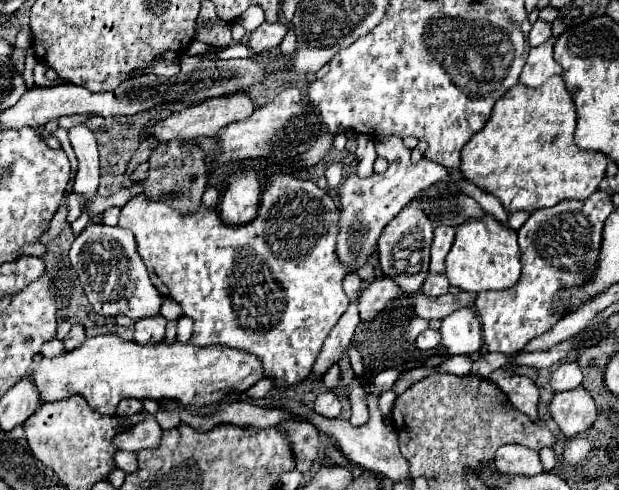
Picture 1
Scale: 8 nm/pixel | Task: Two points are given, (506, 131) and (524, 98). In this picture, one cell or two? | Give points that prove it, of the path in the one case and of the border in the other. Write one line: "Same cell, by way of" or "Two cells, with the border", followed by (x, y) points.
Same cell, by way of (509, 109)

